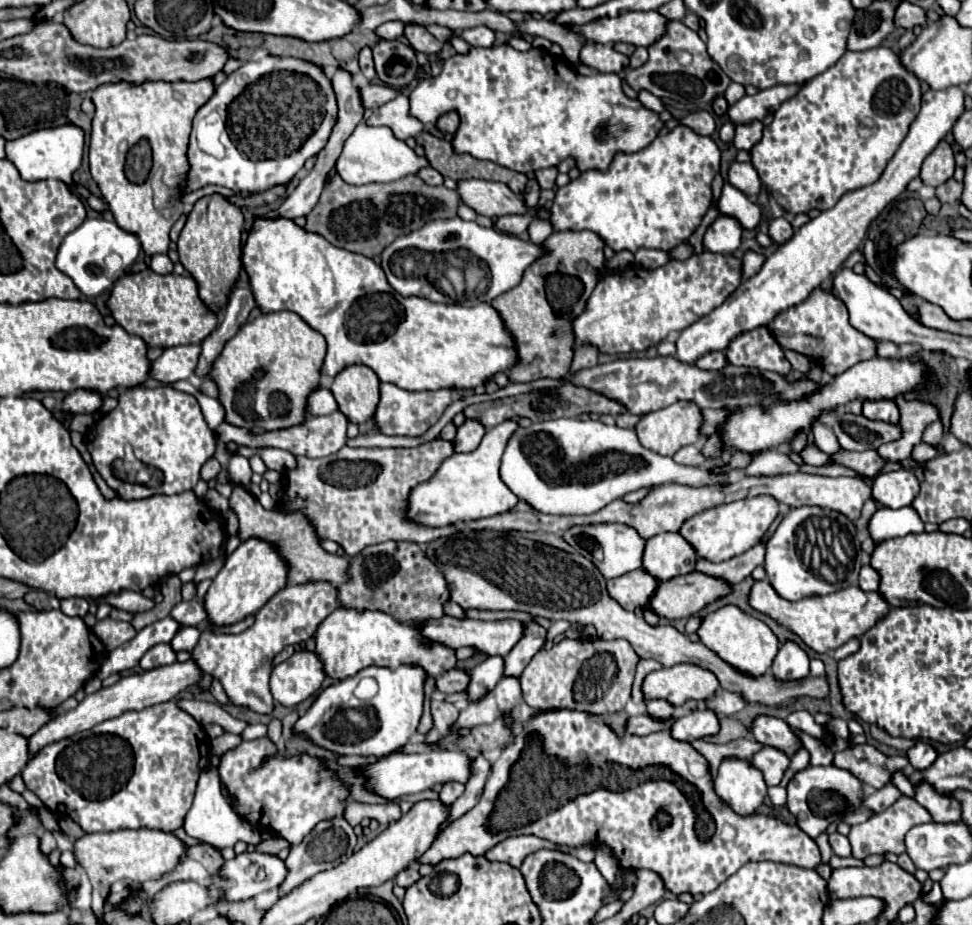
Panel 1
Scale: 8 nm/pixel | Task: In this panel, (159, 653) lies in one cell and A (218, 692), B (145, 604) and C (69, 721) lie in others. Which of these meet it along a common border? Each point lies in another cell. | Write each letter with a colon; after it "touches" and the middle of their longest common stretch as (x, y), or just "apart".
A: apart
B: apart
C: touches (157, 666)

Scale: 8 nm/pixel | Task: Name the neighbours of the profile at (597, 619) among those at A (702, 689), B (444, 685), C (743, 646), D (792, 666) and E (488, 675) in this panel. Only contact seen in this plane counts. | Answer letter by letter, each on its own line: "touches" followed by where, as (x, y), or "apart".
A: touches (695, 664)
B: apart
C: touches (731, 664)
D: touches (787, 680)
E: apart

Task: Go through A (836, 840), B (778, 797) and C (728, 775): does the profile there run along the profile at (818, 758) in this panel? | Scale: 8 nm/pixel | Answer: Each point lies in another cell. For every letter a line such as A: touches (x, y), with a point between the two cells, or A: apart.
A: apart
B: apart
C: apart

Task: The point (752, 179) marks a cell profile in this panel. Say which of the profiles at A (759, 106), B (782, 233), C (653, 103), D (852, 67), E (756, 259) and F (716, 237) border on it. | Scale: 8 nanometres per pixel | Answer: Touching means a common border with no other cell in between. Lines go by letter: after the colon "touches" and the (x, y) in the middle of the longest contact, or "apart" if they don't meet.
A: apart
B: apart
C: apart
D: touches (758, 174)
E: apart
F: apart

